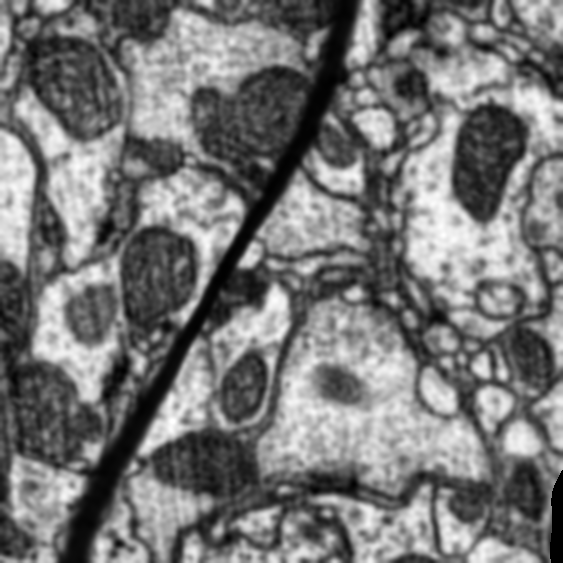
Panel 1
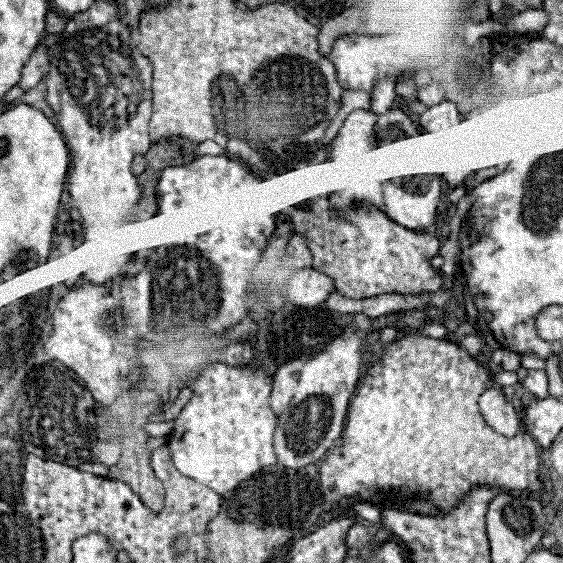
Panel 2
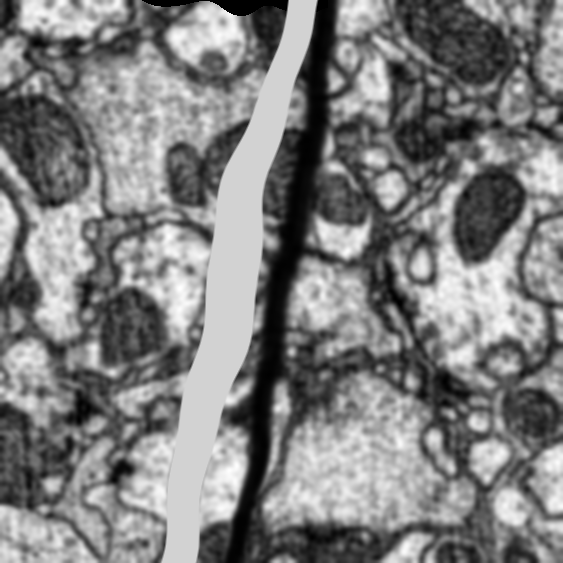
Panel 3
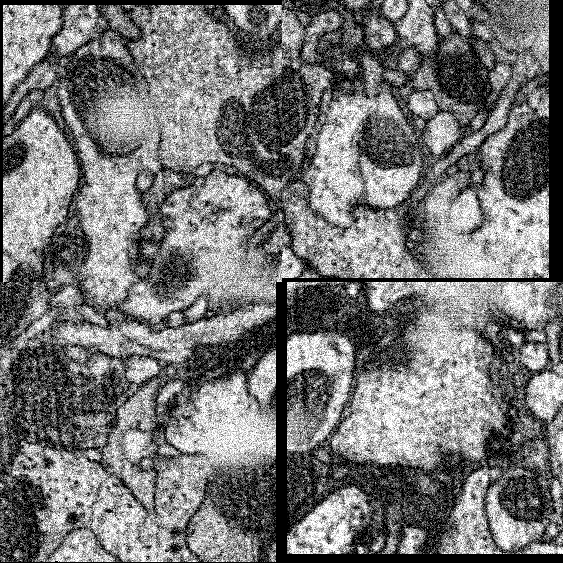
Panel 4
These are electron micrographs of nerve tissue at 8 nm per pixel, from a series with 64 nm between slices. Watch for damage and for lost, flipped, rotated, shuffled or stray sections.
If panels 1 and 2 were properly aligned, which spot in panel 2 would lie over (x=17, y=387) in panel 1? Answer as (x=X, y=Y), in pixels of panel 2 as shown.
(x=32, y=389)

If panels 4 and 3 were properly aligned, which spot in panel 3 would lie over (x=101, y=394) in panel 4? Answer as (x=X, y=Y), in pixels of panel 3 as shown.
(x=57, y=448)

